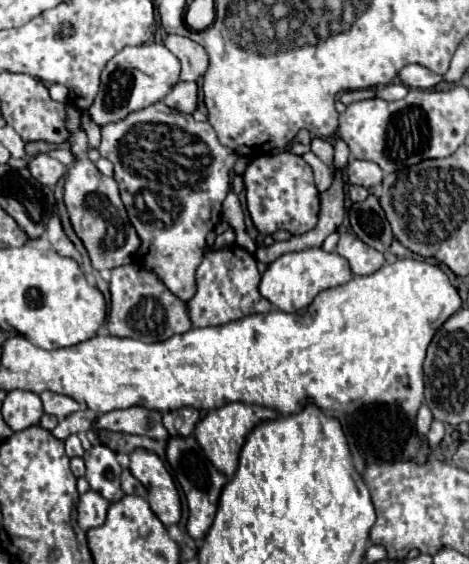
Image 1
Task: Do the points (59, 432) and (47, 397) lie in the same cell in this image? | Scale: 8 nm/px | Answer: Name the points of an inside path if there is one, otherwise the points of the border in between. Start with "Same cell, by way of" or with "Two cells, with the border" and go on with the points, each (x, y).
Two cells, with the border (59, 421), (63, 420), (64, 418), (67, 418), (70, 414), (76, 413), (78, 410), (81, 410), (83, 408)

